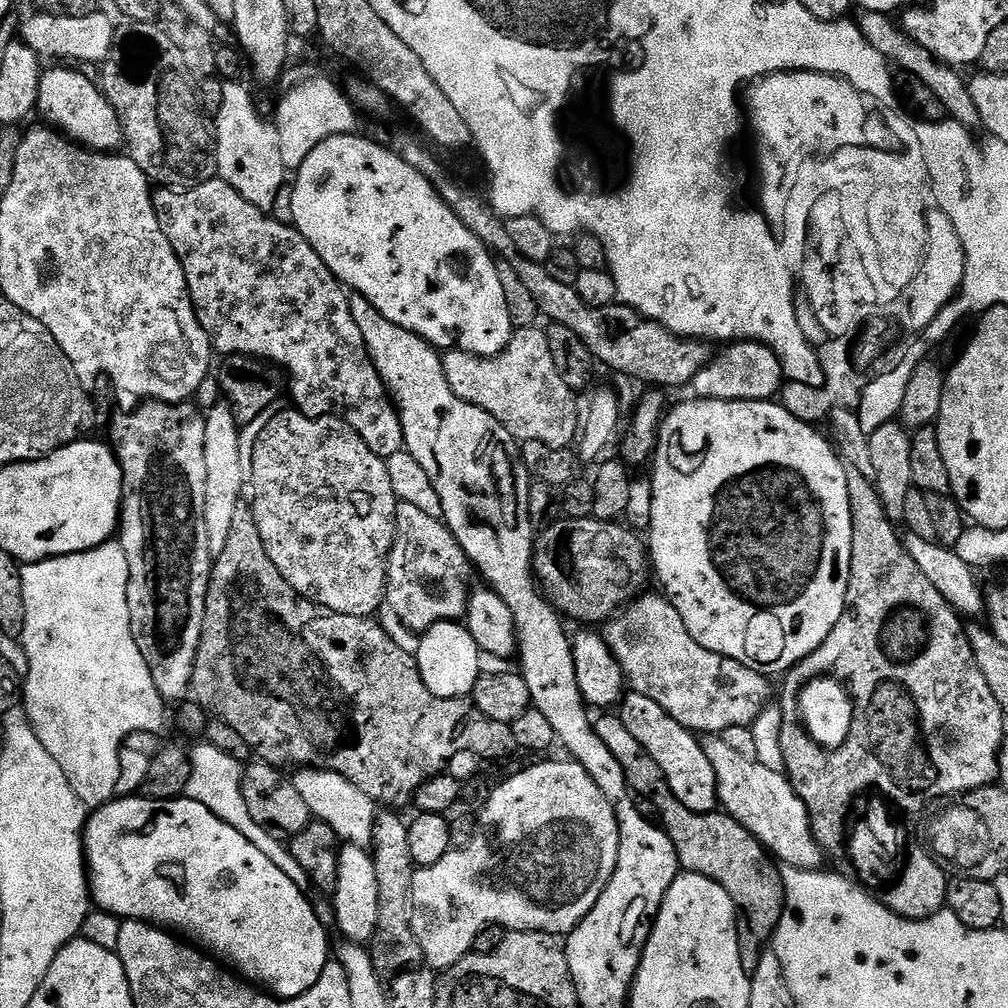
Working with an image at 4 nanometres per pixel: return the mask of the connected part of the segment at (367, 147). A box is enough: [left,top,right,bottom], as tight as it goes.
[290,134,513,356]

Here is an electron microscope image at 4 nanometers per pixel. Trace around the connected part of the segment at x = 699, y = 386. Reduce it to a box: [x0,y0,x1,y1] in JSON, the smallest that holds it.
[691,339,785,400]

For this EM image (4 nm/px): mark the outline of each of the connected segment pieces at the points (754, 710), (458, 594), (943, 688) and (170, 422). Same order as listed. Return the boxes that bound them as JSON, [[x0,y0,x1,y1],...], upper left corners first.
[[602,595,773,734],[386,503,474,634],[778,467,1006,920],[110,402,213,702]]

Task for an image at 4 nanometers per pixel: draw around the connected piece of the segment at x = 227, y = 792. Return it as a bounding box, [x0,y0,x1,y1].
[187,743,310,890]

